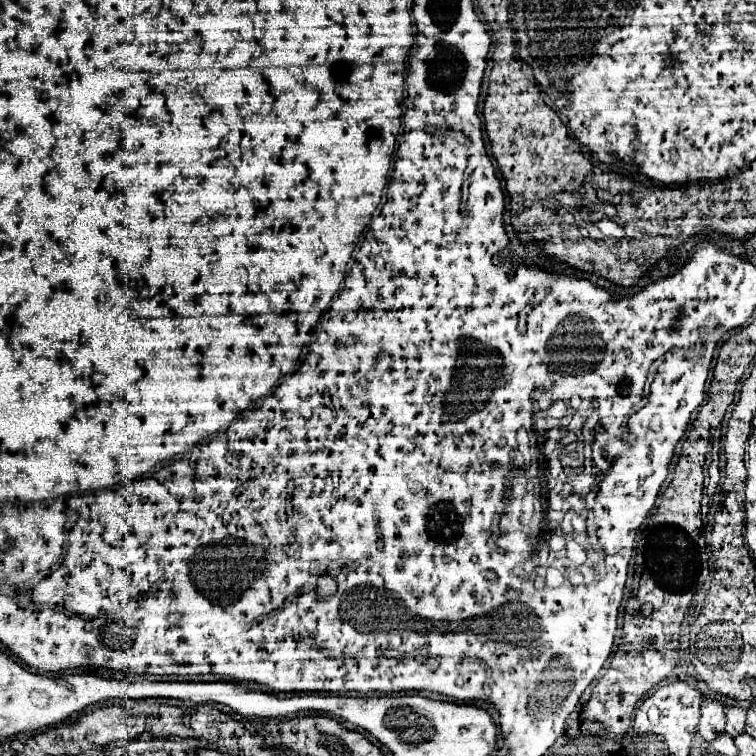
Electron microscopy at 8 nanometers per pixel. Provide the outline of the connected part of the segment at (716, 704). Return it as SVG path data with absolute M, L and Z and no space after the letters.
M703 697L701 701L701 721L697 727L697 733L705 739L711 741L719 731L725 727L725 705L721 701Z

